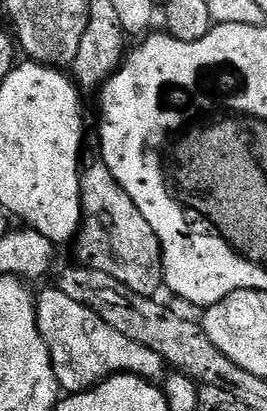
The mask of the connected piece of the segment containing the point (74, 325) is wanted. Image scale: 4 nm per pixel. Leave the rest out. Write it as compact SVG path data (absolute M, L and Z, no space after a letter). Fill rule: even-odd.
M58 289L44 291L36 299L36 328L39 329L50 353L54 377L61 392L76 395L79 391L89 391L111 375L137 375L139 379L159 380L159 375L166 371L164 358L138 341L110 329L98 313L70 301L66 293Z

